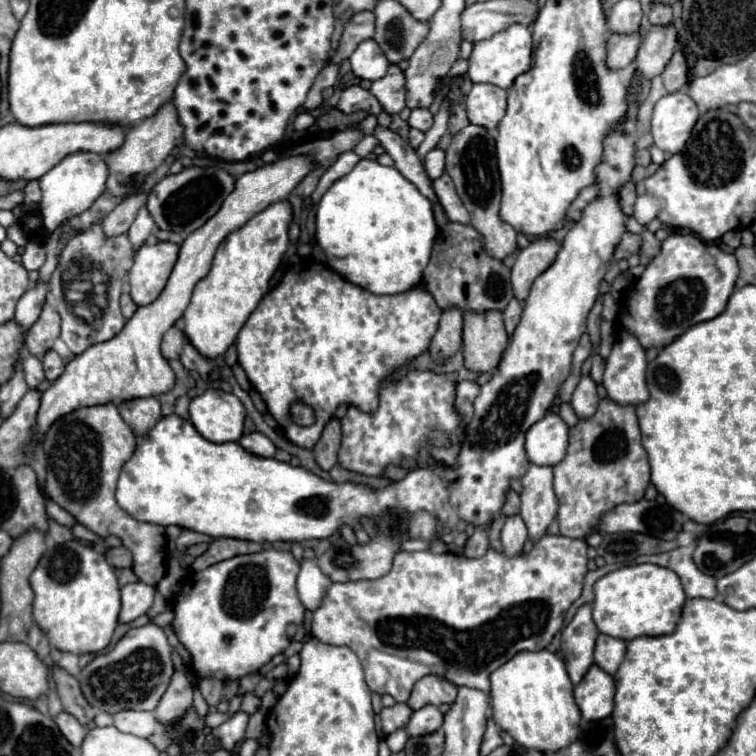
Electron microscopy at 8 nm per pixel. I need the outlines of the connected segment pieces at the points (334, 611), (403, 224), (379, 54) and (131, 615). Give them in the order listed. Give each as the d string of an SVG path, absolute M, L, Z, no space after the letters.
M544 534L534 548L528 554L518 554L518 556L506 556L502 552L494 552L488 550L484 556L480 558L466 558L462 554L452 554L452 552L444 552L444 554L432 554L432 552L400 552L394 558L394 566L392 570L378 578L378 580L358 580L358 582L344 582L344 584L332 584L330 592L326 594L326 600L322 602L322 606L314 612L314 620L312 620L312 636L332 644L332 646L348 646L354 650L354 654L360 658L362 666L364 666L364 676L366 676L366 684L372 692L378 694L390 694L396 702L406 702L410 698L414 680L420 680L426 674L436 674L436 676L446 676L450 682L454 682L456 686L470 686L470 688L478 688L488 692L490 690L490 672L494 672L498 666L506 664L506 660L510 660L514 654L522 652L522 650L542 650L550 644L550 640L554 638L554 634L562 628L564 622L564 614L570 608L570 604L580 596L582 592L582 580L584 574L588 572L588 544L586 540L580 538L566 538L560 534Z
M362 158L354 170L336 180L318 202L316 210L316 240L326 254L330 268L346 276L348 282L372 292L372 294L400 294L420 284L422 270L426 268L432 252L434 238L438 234L432 204L426 196L414 188L396 168L378 164L376 160Z
M372 38L358 44L358 48L350 56L350 64L352 64L354 76L364 80L382 78L386 74L386 68L390 66L388 58Z
M144 582L126 584L120 592L122 592L122 610L120 610L118 620L124 622L124 624L134 622L142 614L146 614L148 608L152 606L154 588L144 584Z

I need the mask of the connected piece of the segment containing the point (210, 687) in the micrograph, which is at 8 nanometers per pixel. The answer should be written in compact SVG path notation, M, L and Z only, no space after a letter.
M202 678L198 682L198 688L200 688L204 700L210 706L218 706L218 702L222 700L222 682L220 680L216 680L216 678Z

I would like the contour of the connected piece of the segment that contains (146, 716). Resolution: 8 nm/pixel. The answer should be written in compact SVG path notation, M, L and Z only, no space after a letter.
M126 710L126 712L114 714L114 726L120 732L134 734L138 738L150 738L158 730L158 720L154 718L152 712Z

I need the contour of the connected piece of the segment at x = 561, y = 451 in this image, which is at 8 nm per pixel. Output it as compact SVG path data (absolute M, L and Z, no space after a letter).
M548 412L542 420L532 424L526 432L526 456L532 464L538 466L554 466L562 456L566 456L566 432L568 426L564 420Z

